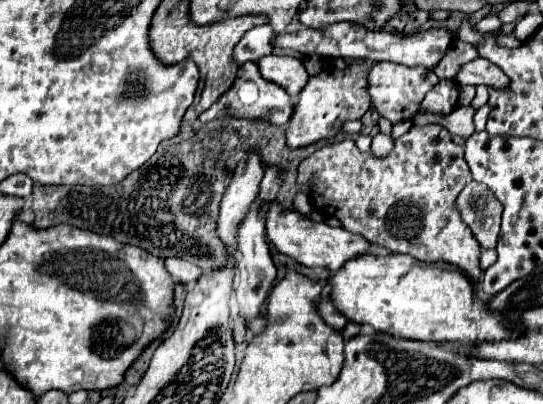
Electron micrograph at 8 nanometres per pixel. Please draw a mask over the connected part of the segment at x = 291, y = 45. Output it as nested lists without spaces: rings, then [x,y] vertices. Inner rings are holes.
[[[336,22],[330,24],[324,30],[314,30],[314,28],[306,28],[294,34],[276,34],[276,38],[272,40],[274,48],[284,48],[284,50],[296,50],[302,52],[306,56],[322,56],[322,58],[346,58],[346,60],[372,60],[372,62],[380,62],[380,60],[388,60],[388,62],[396,62],[396,64],[404,64],[404,66],[426,66],[426,68],[434,68],[440,58],[444,56],[446,48],[452,42],[452,34],[442,30],[442,28],[432,28],[426,32],[418,32],[412,36],[394,36],[388,32],[372,32],[368,28],[360,28],[354,22]]]

